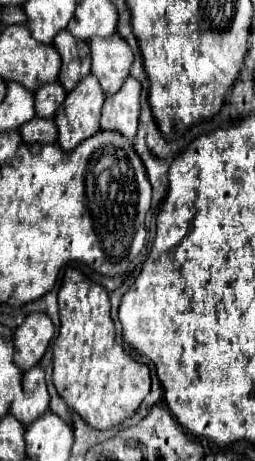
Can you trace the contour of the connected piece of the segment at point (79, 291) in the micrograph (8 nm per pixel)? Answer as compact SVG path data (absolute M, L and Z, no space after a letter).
M67 269L61 279L59 289L59 317L61 317L61 329L53 343L53 385L61 399L67 403L69 409L79 413L93 429L111 429L113 425L121 423L123 419L131 417L145 395L151 389L149 379L149 367L137 363L115 339L115 325L111 321L111 303L107 291L85 277L79 269Z

